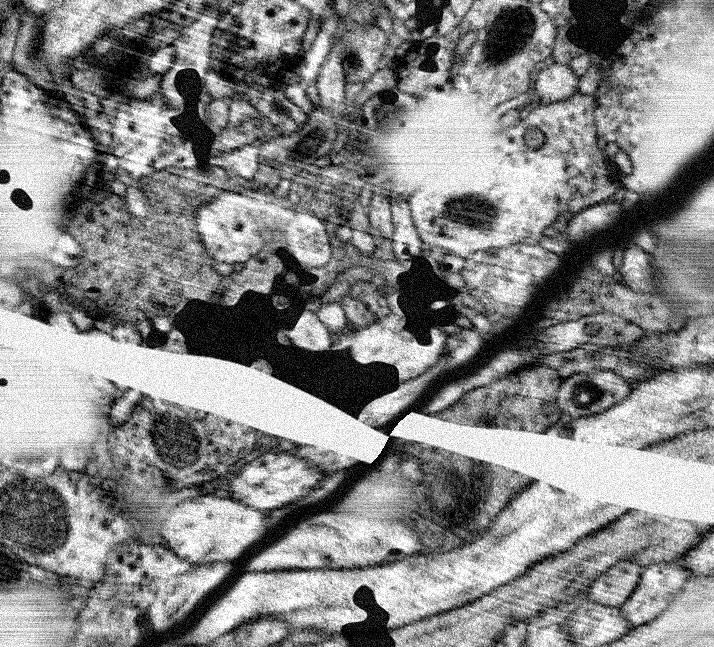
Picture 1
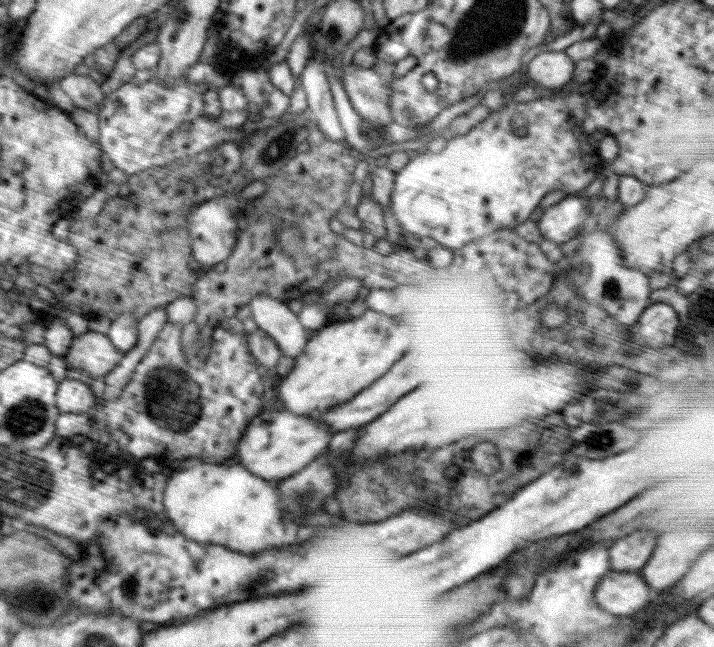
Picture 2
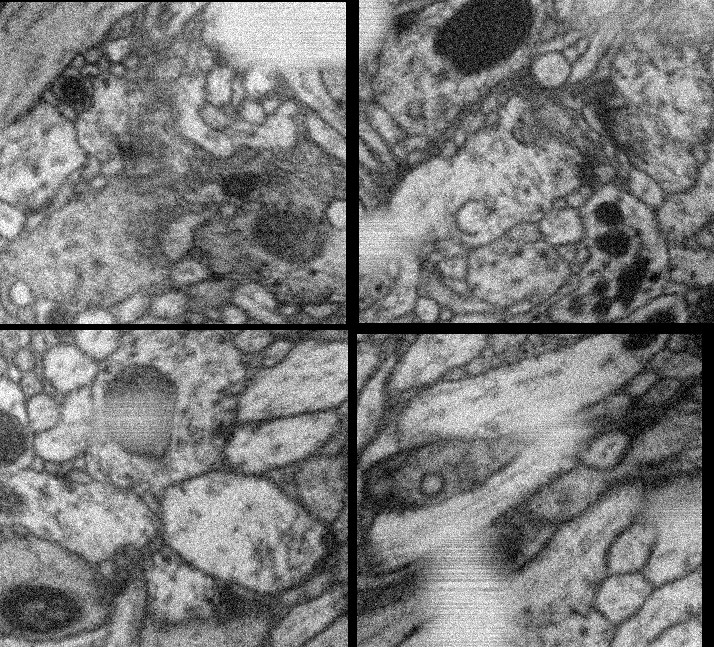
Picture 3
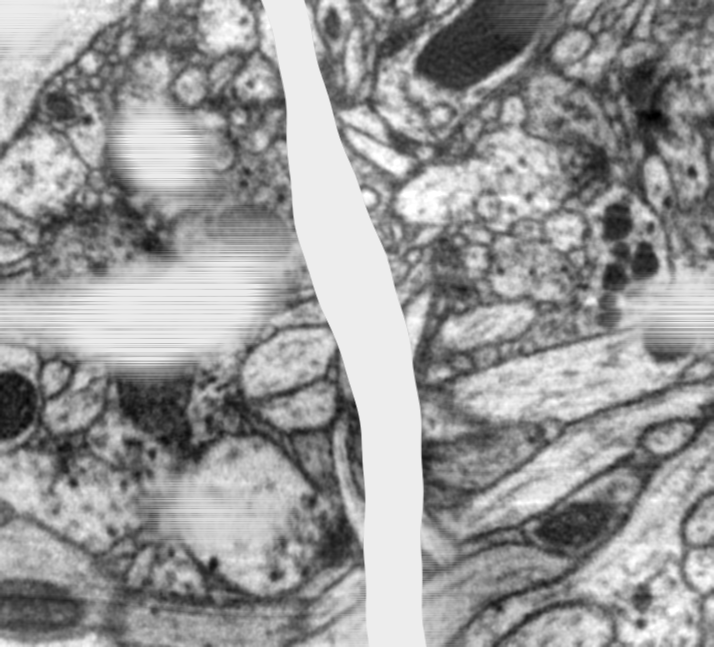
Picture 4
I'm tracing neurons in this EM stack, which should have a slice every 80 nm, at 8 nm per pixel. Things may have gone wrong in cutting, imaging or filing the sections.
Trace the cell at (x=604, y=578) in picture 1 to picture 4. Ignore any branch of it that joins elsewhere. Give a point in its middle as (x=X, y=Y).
(x=708, y=524)

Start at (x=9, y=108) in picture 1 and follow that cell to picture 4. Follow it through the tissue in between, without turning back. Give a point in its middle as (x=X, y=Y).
(x=34, y=179)

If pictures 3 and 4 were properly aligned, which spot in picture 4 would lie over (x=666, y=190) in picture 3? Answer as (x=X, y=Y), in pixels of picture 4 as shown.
(x=680, y=191)

